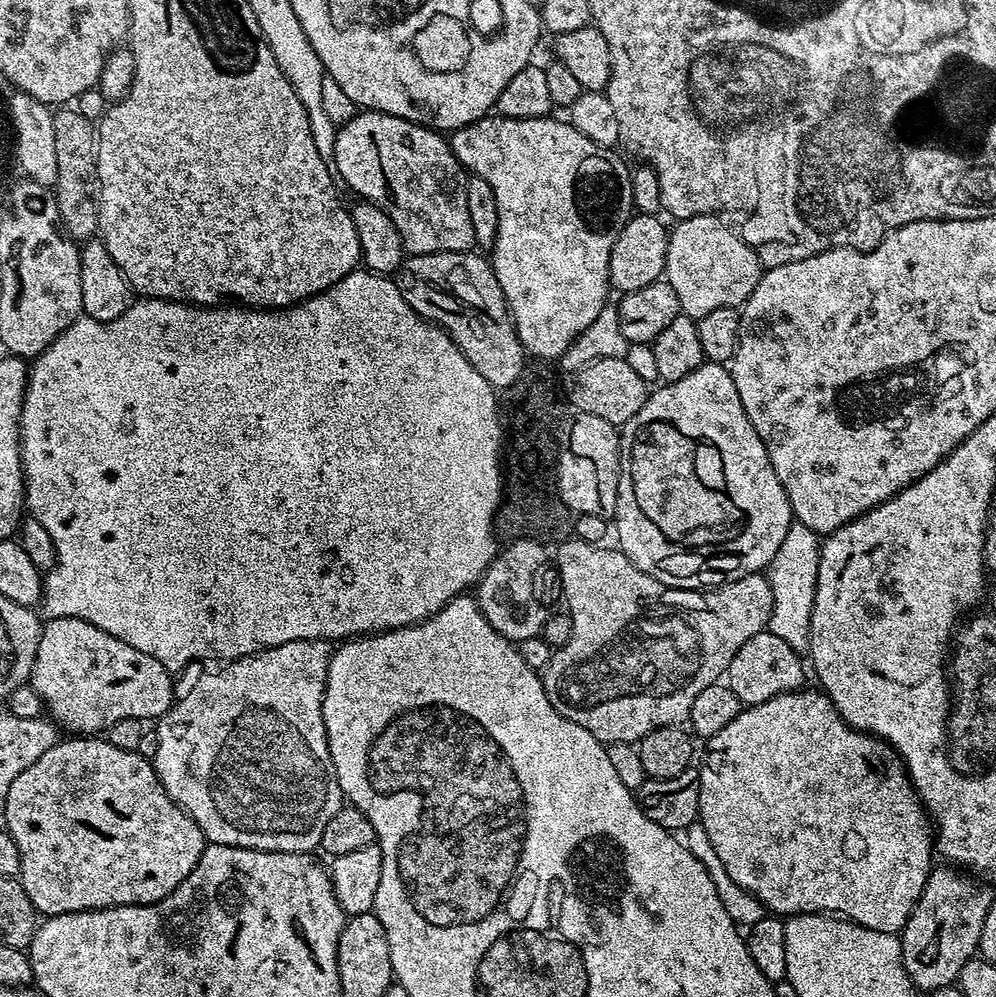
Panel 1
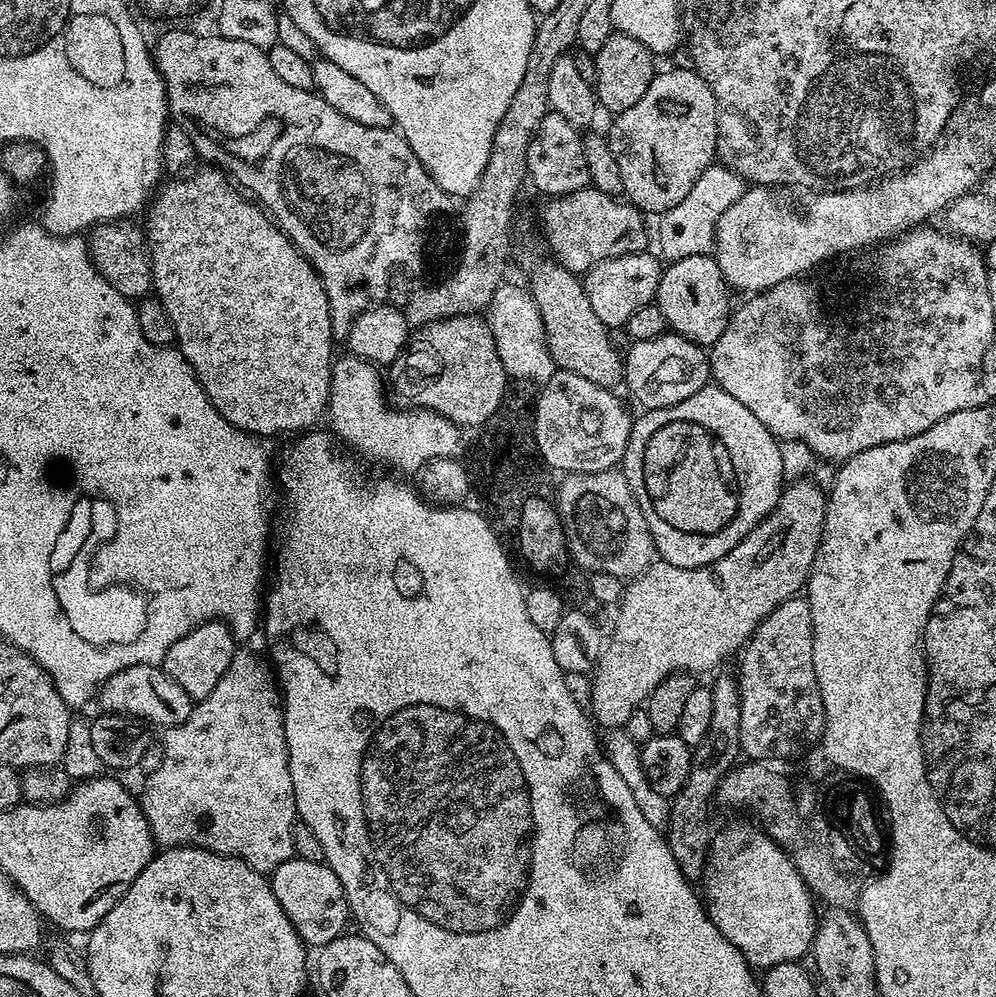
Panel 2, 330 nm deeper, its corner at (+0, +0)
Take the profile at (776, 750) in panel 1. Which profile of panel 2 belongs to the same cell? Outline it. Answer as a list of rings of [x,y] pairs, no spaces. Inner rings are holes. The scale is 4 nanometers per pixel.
[[[749,822],[728,824],[720,833],[717,831],[708,845],[703,884],[702,896],[706,901],[708,916],[714,926],[722,930],[724,937],[734,942],[734,946],[738,946],[752,969],[767,970],[791,960],[800,962],[809,955],[818,923],[818,911],[816,912],[815,906],[812,905],[814,897],[794,862],[784,853],[784,848],[769,838],[763,828]]]

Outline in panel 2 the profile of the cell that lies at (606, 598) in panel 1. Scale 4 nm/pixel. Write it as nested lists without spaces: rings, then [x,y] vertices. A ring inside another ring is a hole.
[[[796,478],[791,481],[781,492],[778,502],[774,506],[774,510],[770,510],[770,514],[761,524],[754,530],[750,530],[750,534],[746,534],[746,538],[742,538],[742,542],[738,542],[738,546],[734,546],[734,550],[730,550],[730,554],[726,554],[722,558],[718,558],[712,564],[706,566],[698,566],[697,568],[679,568],[673,564],[663,562],[653,563],[651,568],[645,570],[641,576],[635,577],[625,587],[624,596],[620,599],[624,603],[624,616],[620,616],[620,624],[616,627],[616,644],[612,644],[612,648],[608,648],[608,656],[604,656],[604,664],[600,664],[600,670],[591,677],[590,680],[590,701],[592,700],[592,708],[590,712],[593,717],[606,724],[606,728],[610,730],[619,729],[621,726],[627,725],[630,714],[634,714],[647,701],[649,694],[654,690],[654,686],[658,686],[667,676],[675,676],[677,674],[697,674],[696,672],[708,672],[711,668],[716,668],[723,662],[727,656],[735,657],[737,653],[743,649],[750,637],[756,633],[756,627],[767,618],[768,615],[782,602],[793,599],[797,595],[796,592],[805,587],[808,583],[808,575],[812,573],[812,563],[816,557],[816,551],[820,545],[820,535],[824,529],[824,509],[826,507],[825,489],[820,489],[818,485],[811,484],[808,478]]]

